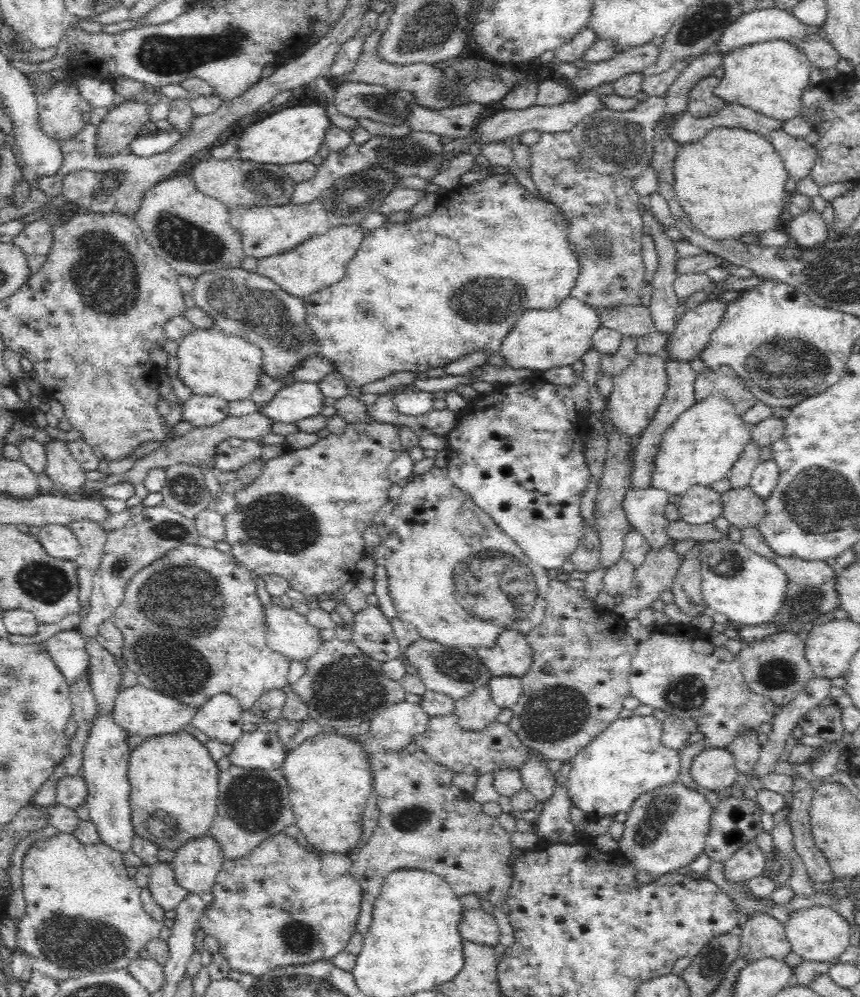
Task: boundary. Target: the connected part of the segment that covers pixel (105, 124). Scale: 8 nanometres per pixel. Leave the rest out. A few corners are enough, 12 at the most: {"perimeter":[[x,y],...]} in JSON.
{"perimeter":[[130,99],[106,114],[96,154],[128,150],[151,106]]}

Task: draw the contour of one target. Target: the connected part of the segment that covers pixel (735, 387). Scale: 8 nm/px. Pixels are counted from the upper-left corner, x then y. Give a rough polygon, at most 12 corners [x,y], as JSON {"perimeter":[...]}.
{"perimeter":[[735,370],[698,373],[697,402],[728,394],[740,414],[758,402]]}

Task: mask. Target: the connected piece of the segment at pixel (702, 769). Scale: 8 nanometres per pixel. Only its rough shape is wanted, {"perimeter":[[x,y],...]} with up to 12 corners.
{"perimeter":[[724,747],[702,750],[689,773],[711,791],[732,786],[739,775]]}

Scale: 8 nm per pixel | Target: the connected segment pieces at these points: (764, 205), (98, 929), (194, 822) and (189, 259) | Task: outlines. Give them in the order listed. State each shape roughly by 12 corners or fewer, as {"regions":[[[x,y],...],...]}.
{"regions":[[[768,138],[680,146],[674,191],[716,240],[776,228],[790,178]],[[122,852],[23,858],[16,950],[57,981],[124,969],[165,926]],[[185,730],[129,752],[133,832],[174,853],[207,836],[219,772]],[[191,174],[150,188],[133,218],[158,258],[196,278],[238,268],[230,209]]]}

